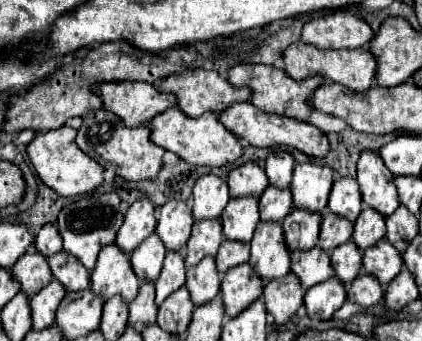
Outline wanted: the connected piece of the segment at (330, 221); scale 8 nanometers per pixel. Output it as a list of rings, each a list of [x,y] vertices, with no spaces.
[[[326,212],[322,216],[322,224],[320,224],[320,240],[318,246],[326,252],[334,250],[336,246],[352,240],[352,222],[348,222],[346,218],[340,218],[332,212]]]

